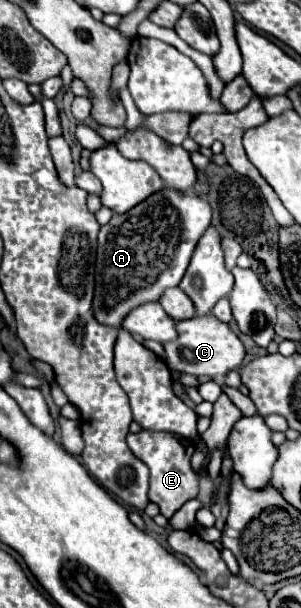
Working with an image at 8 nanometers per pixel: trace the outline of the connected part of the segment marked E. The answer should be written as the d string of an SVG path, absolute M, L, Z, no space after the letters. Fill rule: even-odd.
M141 430L137 434L127 436L127 444L131 452L143 460L151 472L151 486L149 486L149 500L155 502L161 508L161 514L165 518L171 518L187 500L197 496L199 482L195 472L191 470L191 454L195 448L191 448L191 442L183 446L181 438L171 432L149 432Z

